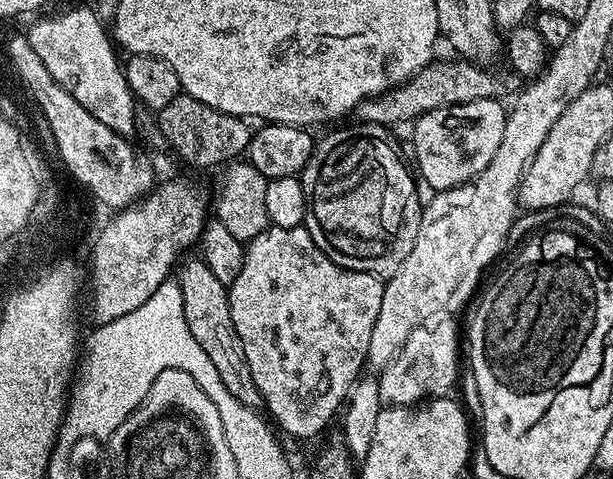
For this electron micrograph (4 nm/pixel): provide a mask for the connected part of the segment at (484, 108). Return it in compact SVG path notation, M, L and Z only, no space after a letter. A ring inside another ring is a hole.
M500 100L466 102L432 109L417 117L410 129L418 175L426 178L437 192L444 192L486 170L490 158L498 154L498 142L502 142L502 130L506 126L506 108L502 105Z

